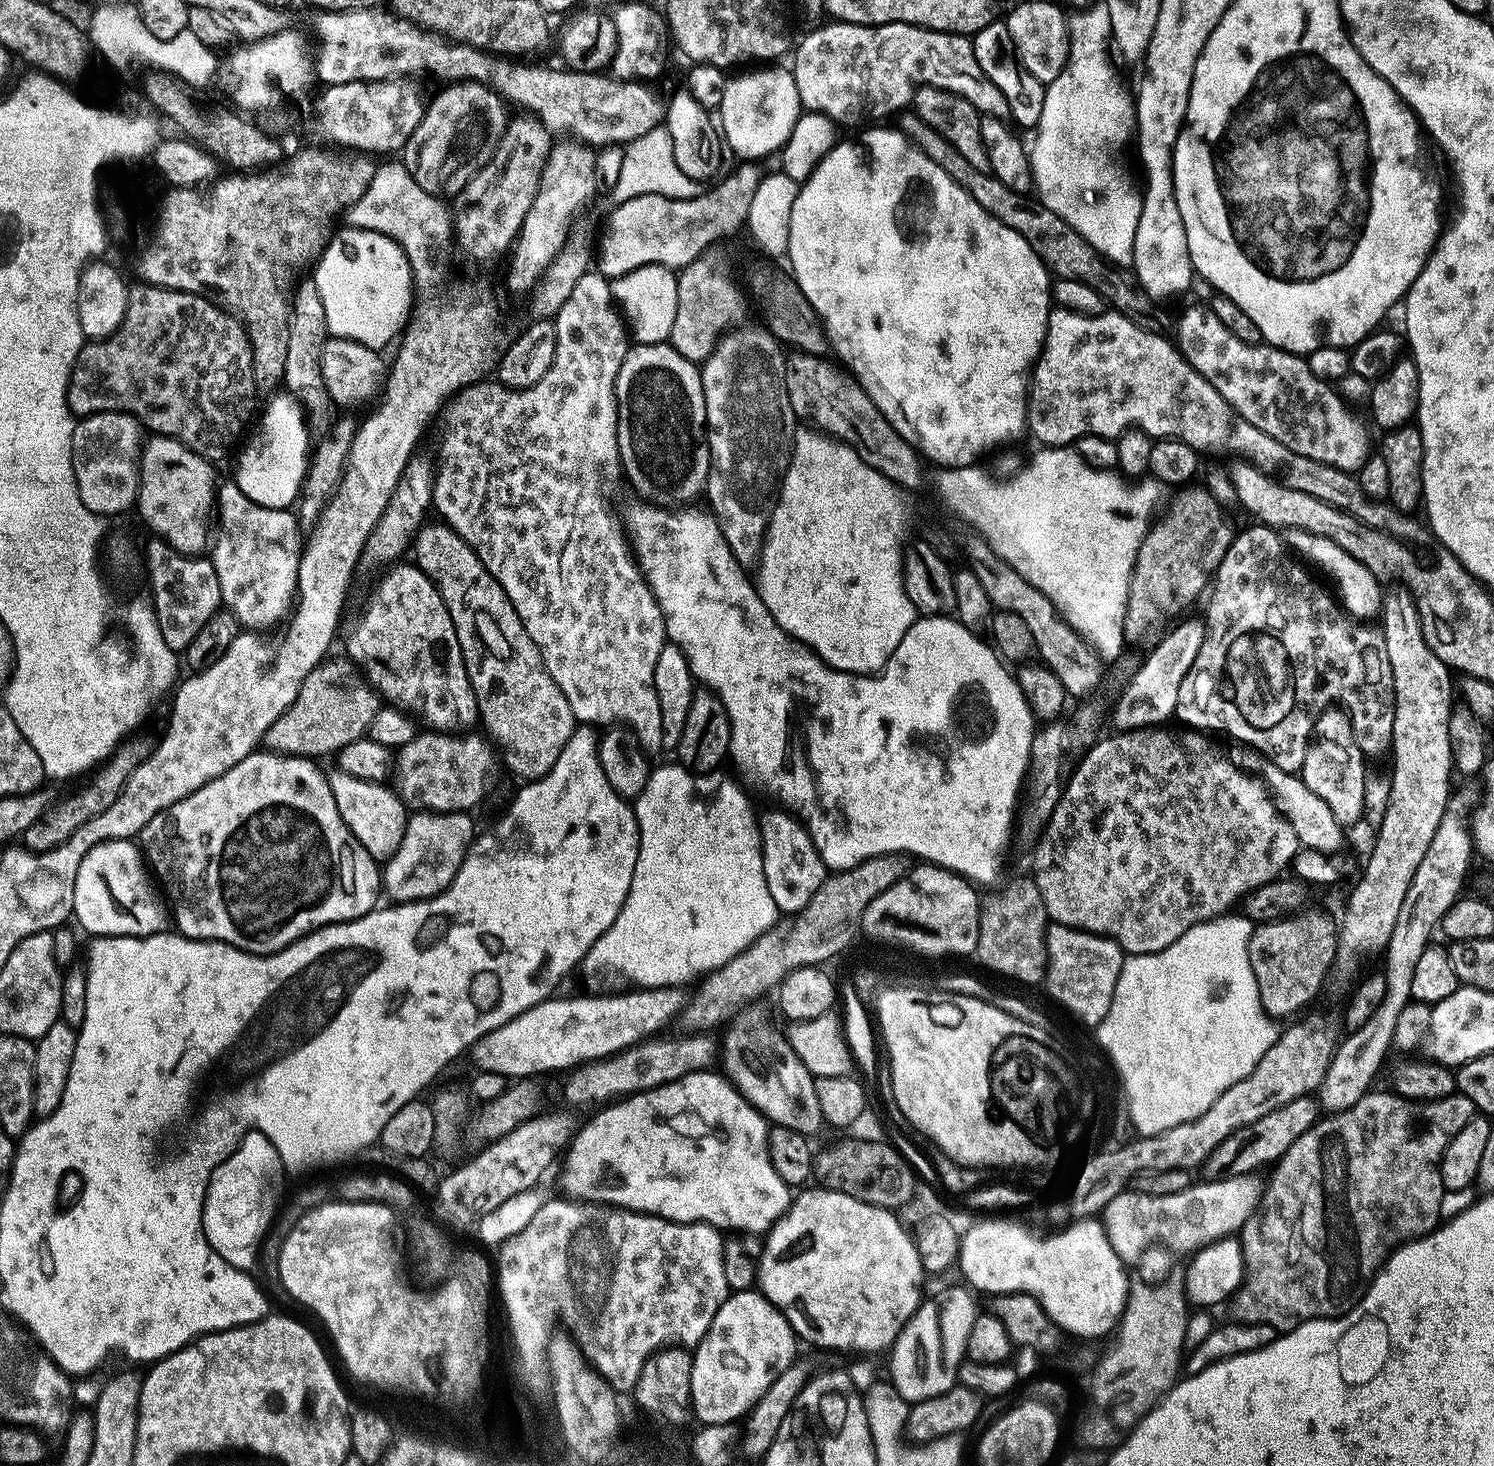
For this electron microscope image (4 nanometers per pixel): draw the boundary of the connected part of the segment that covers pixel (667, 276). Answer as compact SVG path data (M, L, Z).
M650 264L642 265L642 267L634 270L630 270L629 273L622 274L620 277L613 279L611 281L612 285L612 298L616 301L625 321L627 327L630 329L630 336L636 344L663 344L665 341L671 337L672 327L674 326L674 314L678 310L678 286L676 285L677 273L673 269L667 268L664 265L660 264Z

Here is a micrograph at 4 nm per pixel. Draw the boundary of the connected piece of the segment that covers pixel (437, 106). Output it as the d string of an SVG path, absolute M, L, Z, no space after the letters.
M456 82L445 92L440 92L425 107L424 116L418 122L414 134L409 138L407 144L402 149L402 162L408 168L408 172L431 196L441 198L459 197L464 187L476 177L496 153L504 139L504 131L507 129L508 113L504 107L505 101L500 93L492 91L486 84L475 82Z

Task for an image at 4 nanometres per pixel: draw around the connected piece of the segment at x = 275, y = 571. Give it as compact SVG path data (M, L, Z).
M228 482L228 484L219 485L218 491L214 496L214 504L218 509L218 516L220 512L220 533L215 533L214 543L210 548L210 559L214 570L218 574L218 586L220 587L220 598L223 607L227 611L234 613L240 619L241 625L248 630L264 630L260 628L268 628L271 624L276 624L289 613L293 607L294 597L296 595L296 579L298 578L298 570L300 569L300 557L302 555L302 536L300 540L301 531L298 529L298 520L291 511L282 508L263 508L254 503L250 498L246 498L246 494L242 494L242 490L235 482Z

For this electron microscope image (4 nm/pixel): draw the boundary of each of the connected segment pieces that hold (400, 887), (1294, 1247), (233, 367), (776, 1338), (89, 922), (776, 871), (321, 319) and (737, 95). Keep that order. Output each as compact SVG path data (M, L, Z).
M420 810L409 815L408 825L402 834L402 846L398 846L396 853L386 861L382 868L382 888L386 896L388 892L389 901L428 900L431 896L437 896L439 892L450 886L454 874L458 874L458 870L462 866L465 854L472 846L474 831L472 832L470 817L468 812L443 813L427 810Z
M1372 1090L1358 1103L1344 1112L1325 1115L1317 1120L1316 1126L1306 1130L1290 1150L1276 1161L1271 1169L1272 1177L1268 1180L1268 1189L1263 1189L1260 1202L1256 1206L1243 1228L1238 1233L1241 1252L1244 1255L1244 1280L1239 1291L1234 1296L1236 1301L1236 1312L1241 1321L1246 1324L1269 1324L1278 1330L1291 1330L1297 1328L1299 1324L1304 1324L1307 1320L1326 1320L1343 1316L1354 1308L1364 1293L1368 1291L1369 1284L1380 1271L1385 1260L1390 1253L1399 1248L1402 1244L1407 1244L1409 1240L1419 1240L1421 1236L1428 1235L1429 1232L1436 1231L1441 1223L1440 1203L1446 1197L1446 1189L1442 1182L1440 1173L1440 1159L1454 1134L1470 1122L1472 1116L1477 1115L1476 1107L1470 1102L1470 1098L1453 1094L1441 1100L1407 1100L1405 1096L1398 1096L1391 1090L1377 1092Z
M143 282L137 283L128 293L128 309L120 328L112 337L106 340L85 343L84 349L78 354L76 364L72 367L72 379L68 382L68 404L72 408L73 416L83 418L94 412L126 412L140 421L149 433L157 436L169 436L171 440L178 440L185 444L191 452L197 452L209 462L217 462L232 448L232 443L244 432L252 411L256 408L258 389L254 370L252 369L252 347L248 335L244 333L244 326L236 317L225 312L218 304L213 304L205 296L196 296L192 292L175 292L173 288L157 288Z
M749 1290L729 1294L722 1302L718 1314L714 1314L714 1322L707 1335L691 1353L690 1388L695 1419L700 1419L701 1425L731 1425L732 1420L739 1421L747 1417L752 1407L762 1398L762 1394L766 1394L766 1390L770 1390L773 1382L797 1359L796 1344L798 1345L798 1337L788 1325L787 1318L759 1291Z
M131 839L100 844L88 852L79 867L72 907L74 920L96 938L157 936L169 927L170 912L158 892L156 897L151 883L145 857Z
M791 811L760 812L760 845L762 845L762 870L766 874L766 887L774 898L777 913L795 914L803 910L806 902L818 894L826 869L807 827Z
M308 280L308 283L297 290L294 298L292 296L283 387L300 397L309 409L320 408L324 402L326 403L323 376L318 365L319 346L325 339L326 333L325 310L321 304L320 295L317 293L315 281Z
M760 66L757 72L744 72L737 80L729 79L726 94L722 94L718 124L727 147L729 144L741 161L756 162L759 156L779 153L802 115L798 86L791 71L776 67L780 66Z

